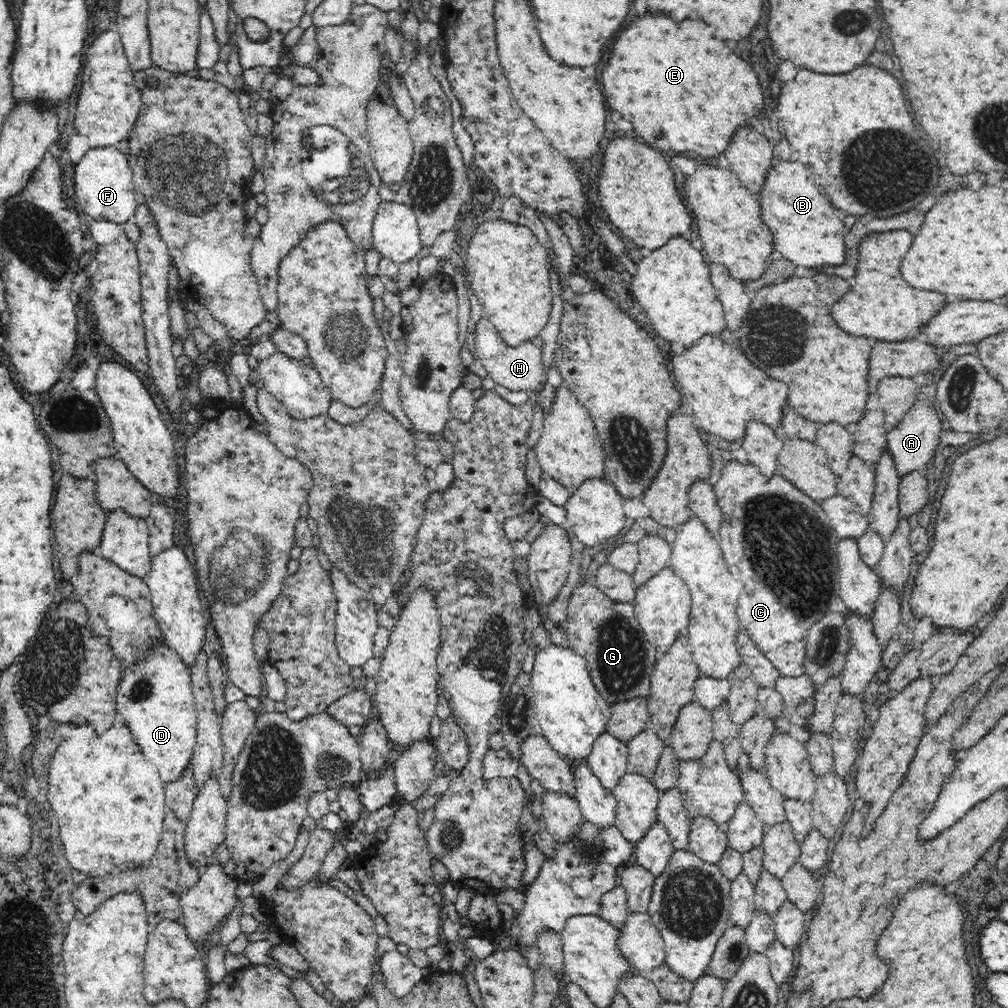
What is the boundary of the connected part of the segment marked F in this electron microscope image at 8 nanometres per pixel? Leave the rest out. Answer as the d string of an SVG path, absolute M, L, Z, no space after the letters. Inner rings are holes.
M117 146L89 149L75 164L74 177L77 210L92 216L92 220L107 220L124 225L125 221L136 212L138 190L133 179L133 170L129 165L127 155L123 154Z

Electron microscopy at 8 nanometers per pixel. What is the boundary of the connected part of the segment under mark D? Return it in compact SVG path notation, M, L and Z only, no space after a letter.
M163 638L150 642L138 662L128 663L118 684L116 708L142 753L158 767L162 782L174 782L191 762L197 740L197 710L190 668Z

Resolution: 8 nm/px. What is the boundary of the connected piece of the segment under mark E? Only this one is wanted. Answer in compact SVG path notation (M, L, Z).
M650 14L650 16L642 16L642 18L636 18L632 20L620 34L618 38L614 40L614 46L612 46L612 54L610 54L610 60L606 64L606 70L602 72L602 86L604 86L604 96L606 96L606 102L608 102L608 108L616 110L622 114L624 120L630 120L636 128L636 134L639 138L642 136L641 141L648 144L652 144L655 149L659 149L662 152L672 152L672 155L685 155L688 158L695 160L703 160L705 158L714 158L719 154L726 152L726 146L730 144L730 138L734 136L734 130L738 130L738 126L748 126L754 118L756 118L756 124L758 123L758 116L762 112L762 104L764 104L764 92L760 88L760 80L756 78L756 72L752 70L752 66L748 62L744 62L742 58L738 58L730 48L724 46L722 40L702 40L702 42L696 42L694 38L688 36L686 28L678 26L678 22L666 18L666 16L656 16L656 14Z

